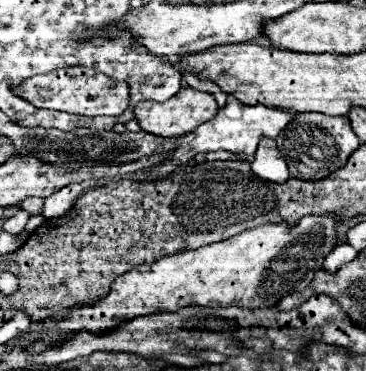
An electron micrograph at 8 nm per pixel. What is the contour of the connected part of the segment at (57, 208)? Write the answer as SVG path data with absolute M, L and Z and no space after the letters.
M90 179L90 181L70 184L64 187L64 189L60 189L60 193L53 193L45 199L42 215L44 215L46 219L64 216L64 213L68 213L68 209L72 207L74 199L84 191L90 189L92 185L94 185L94 181Z

